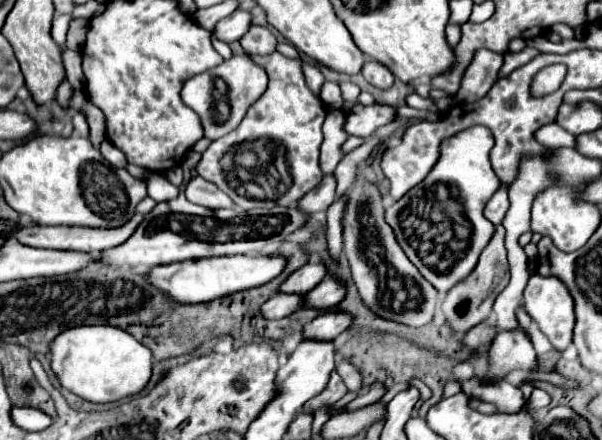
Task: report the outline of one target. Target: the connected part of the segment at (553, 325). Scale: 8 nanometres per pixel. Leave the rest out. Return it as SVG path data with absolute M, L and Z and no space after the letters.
M532 274L528 280L528 286L524 290L524 308L532 316L532 320L536 320L538 328L544 332L544 336L552 342L552 346L556 350L564 350L572 344L572 330L576 324L574 298L570 296L568 288L562 284L560 278Z

